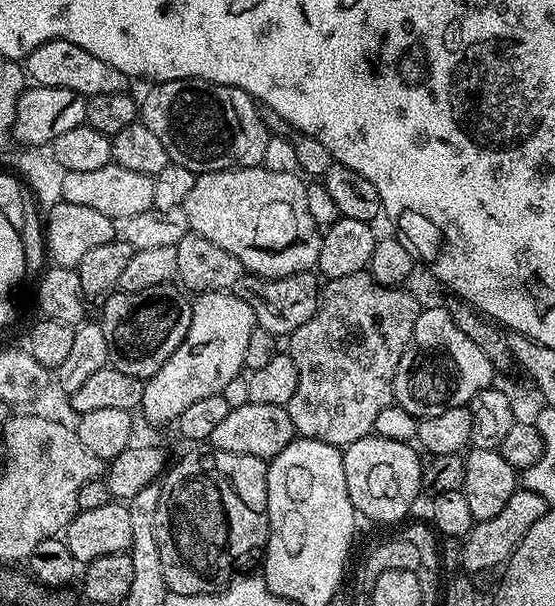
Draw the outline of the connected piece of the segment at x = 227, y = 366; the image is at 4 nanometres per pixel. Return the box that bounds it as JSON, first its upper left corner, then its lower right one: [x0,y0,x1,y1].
[140,291,257,425]

